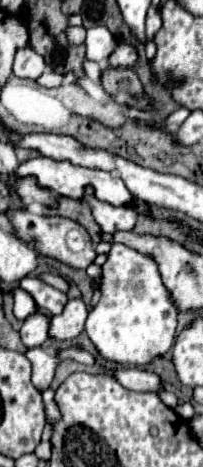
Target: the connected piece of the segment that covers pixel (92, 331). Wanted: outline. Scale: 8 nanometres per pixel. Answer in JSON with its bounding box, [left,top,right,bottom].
[85,244,177,366]

